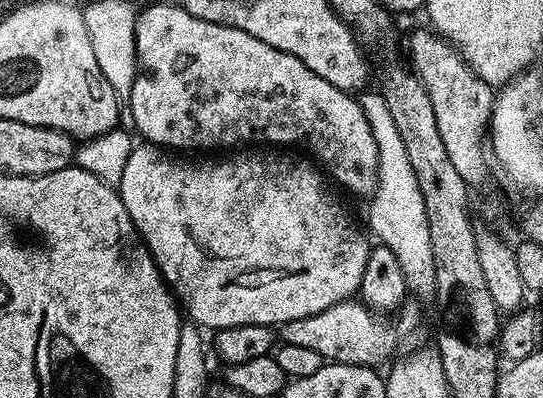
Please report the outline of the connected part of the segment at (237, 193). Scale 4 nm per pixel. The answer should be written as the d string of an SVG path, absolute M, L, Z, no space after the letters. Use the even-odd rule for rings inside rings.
M141 143L131 151L131 159L127 159L127 167L123 171L123 179L119 186L121 201L131 215L137 234L159 266L166 285L170 286L172 292L179 298L188 320L206 330L210 329L209 331L239 327L241 324L280 327L291 319L319 315L319 311L327 311L327 307L340 301L350 300L360 290L361 280L367 271L371 241L366 230L364 228L361 230L353 222L352 215L341 206L340 199L329 190L330 182L326 174L316 164L308 160L296 161L293 157L284 157L281 154L284 152L281 151L245 151L242 153L245 153L242 157L229 157L226 161L176 161L173 158L176 156L166 155L158 146Z

